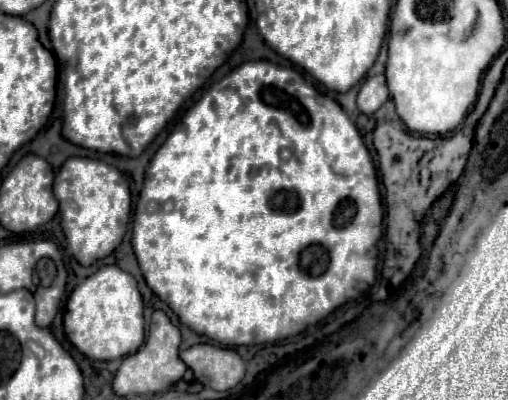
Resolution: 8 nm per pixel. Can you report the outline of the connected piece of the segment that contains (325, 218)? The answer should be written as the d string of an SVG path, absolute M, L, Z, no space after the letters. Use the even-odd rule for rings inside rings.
M248 61L230 75L226 75L222 81L214 83L202 95L202 99L186 111L182 121L174 127L170 137L152 157L146 169L142 195L139 195L135 207L132 247L148 287L164 303L170 305L170 309L180 317L180 323L200 335L210 337L220 345L256 345L276 343L280 339L298 335L306 327L316 325L324 315L330 315L340 305L362 295L376 279L376 243L380 237L382 201L378 191L376 169L356 125L334 99L318 93L316 87L310 85L298 71L282 69L270 61Z

